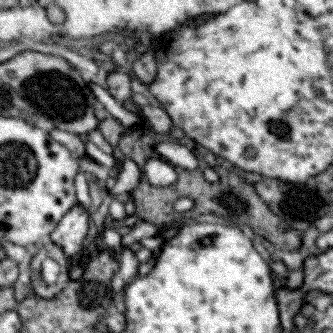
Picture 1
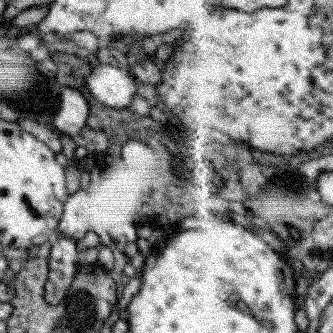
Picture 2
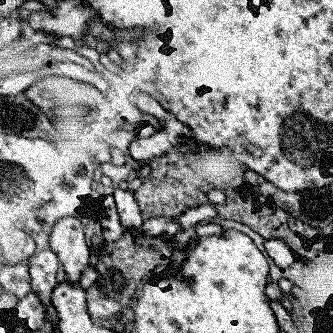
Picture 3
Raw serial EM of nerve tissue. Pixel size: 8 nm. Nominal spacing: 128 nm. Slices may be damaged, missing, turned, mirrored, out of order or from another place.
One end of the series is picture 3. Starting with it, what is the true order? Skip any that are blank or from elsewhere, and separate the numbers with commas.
3, 1, 2

